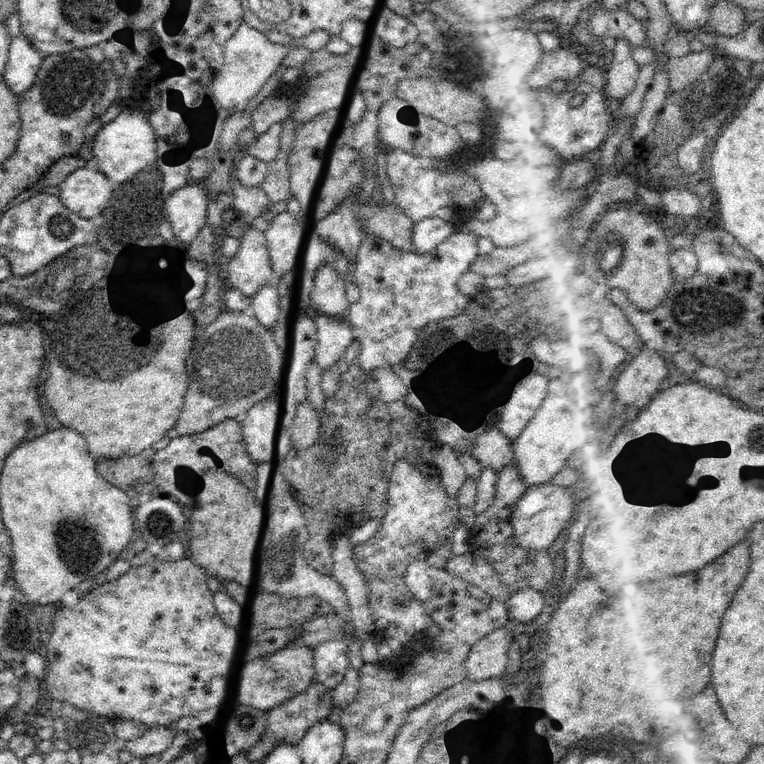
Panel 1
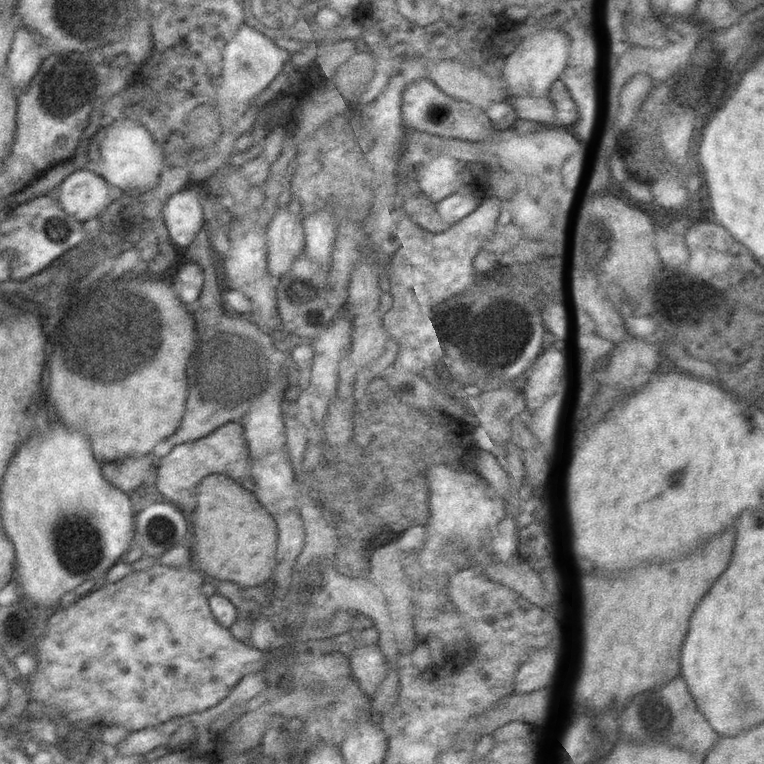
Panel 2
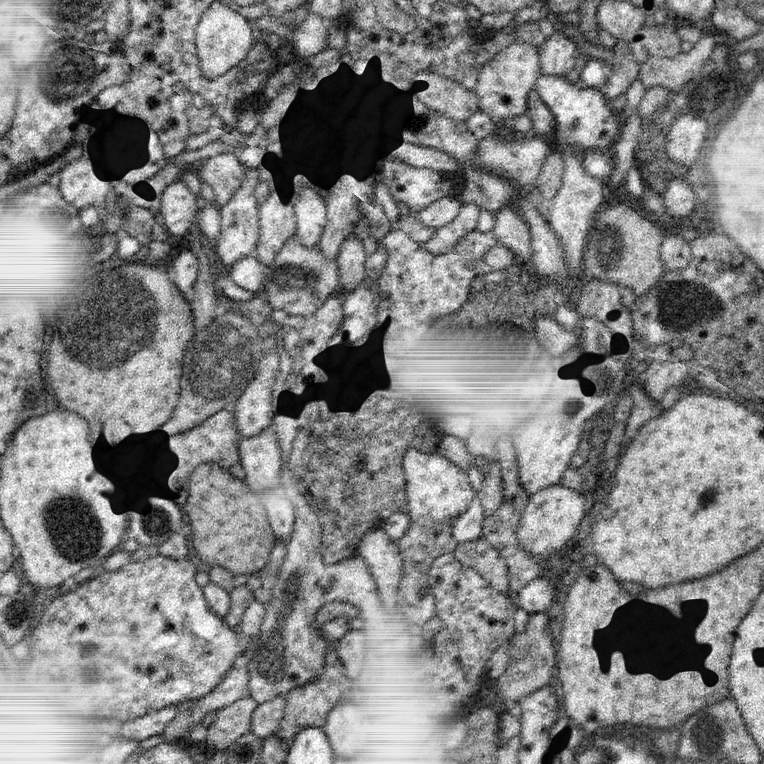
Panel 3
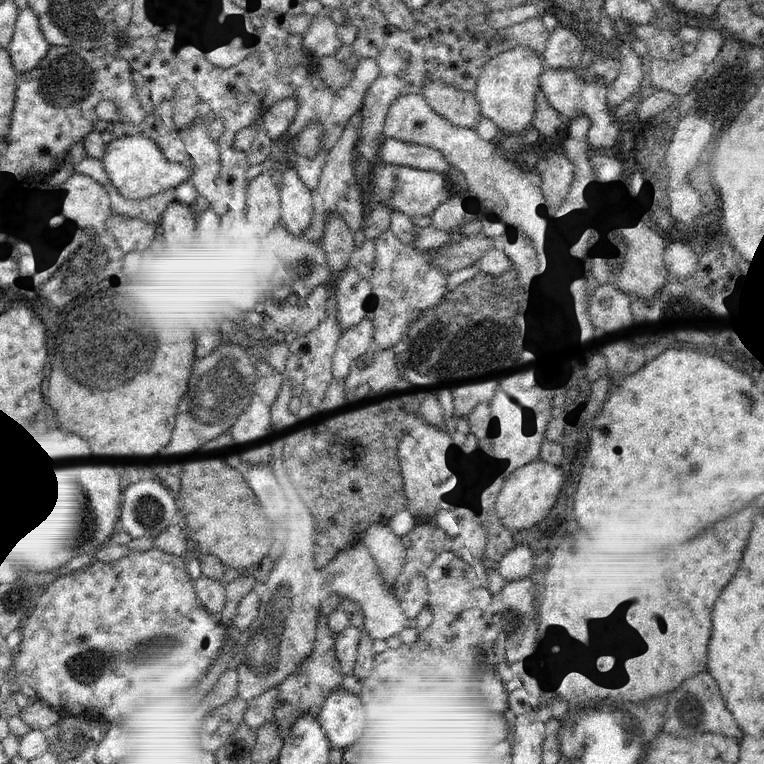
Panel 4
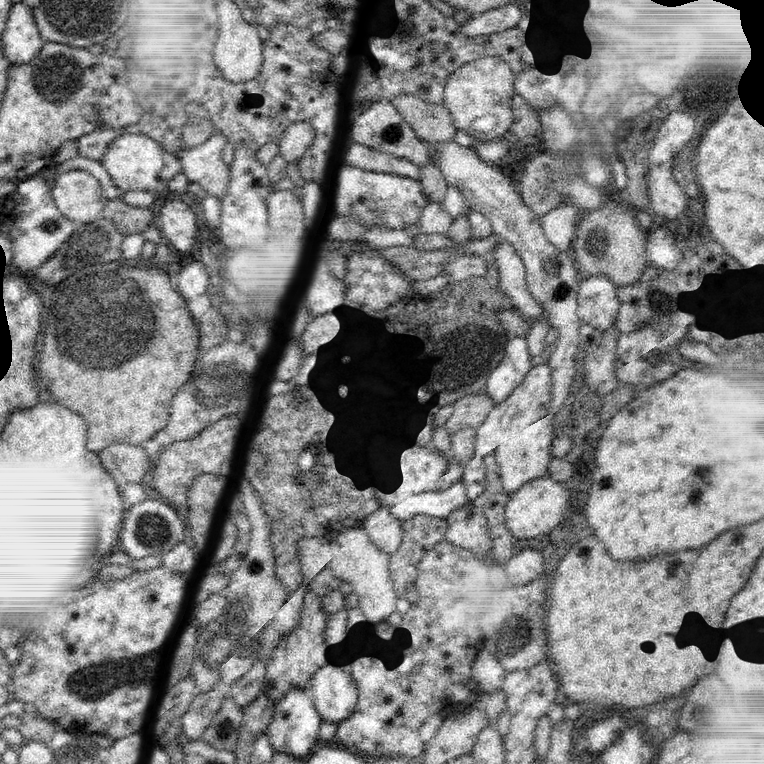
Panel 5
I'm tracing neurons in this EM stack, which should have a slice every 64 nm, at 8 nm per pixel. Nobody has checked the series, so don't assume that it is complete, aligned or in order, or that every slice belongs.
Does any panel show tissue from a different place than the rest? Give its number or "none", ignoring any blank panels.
none

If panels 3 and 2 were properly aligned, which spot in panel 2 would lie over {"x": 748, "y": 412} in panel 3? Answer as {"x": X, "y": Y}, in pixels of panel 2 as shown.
{"x": 723, "y": 390}

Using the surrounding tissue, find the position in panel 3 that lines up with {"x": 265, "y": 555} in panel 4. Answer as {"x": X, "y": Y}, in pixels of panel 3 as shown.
{"x": 270, "y": 560}

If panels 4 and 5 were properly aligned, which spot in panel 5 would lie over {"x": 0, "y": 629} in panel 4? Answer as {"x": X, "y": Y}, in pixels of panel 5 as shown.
{"x": 0, "y": 645}

